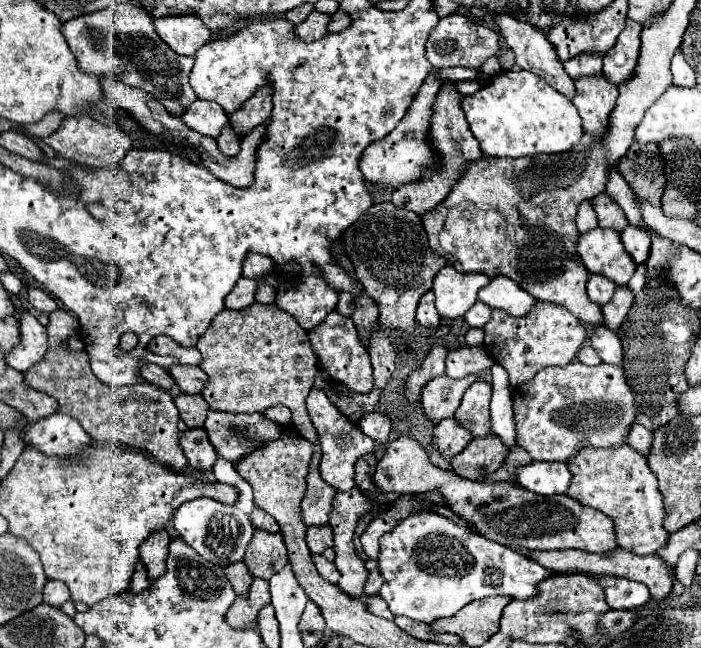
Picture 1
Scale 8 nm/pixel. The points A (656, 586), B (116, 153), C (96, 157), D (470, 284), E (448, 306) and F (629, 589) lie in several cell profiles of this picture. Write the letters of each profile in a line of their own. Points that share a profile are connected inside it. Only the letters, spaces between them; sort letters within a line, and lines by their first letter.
A
B C
D E
F

